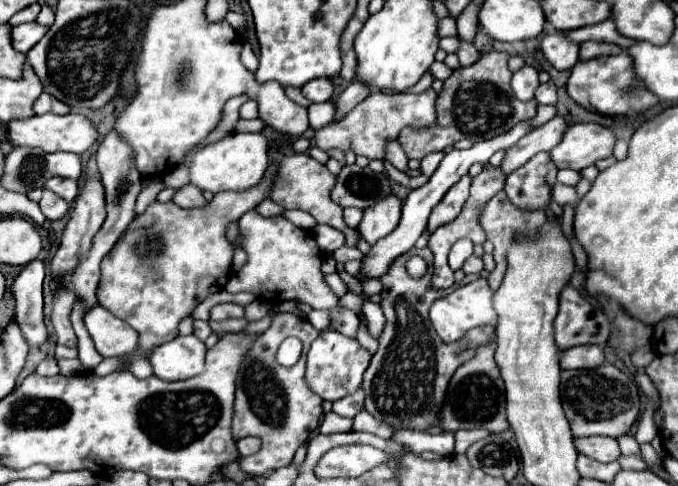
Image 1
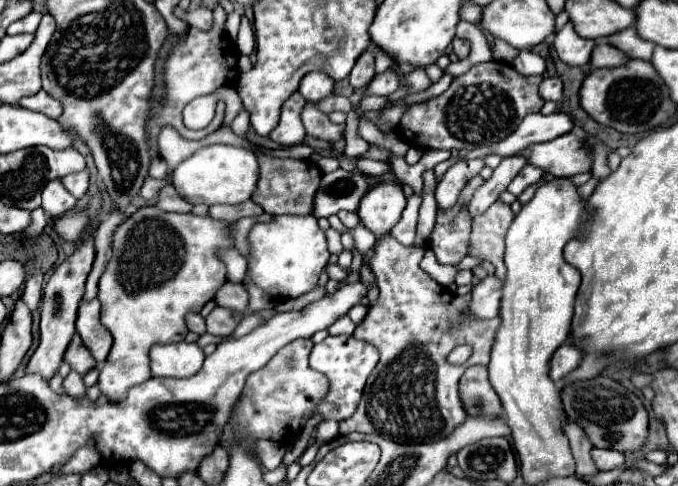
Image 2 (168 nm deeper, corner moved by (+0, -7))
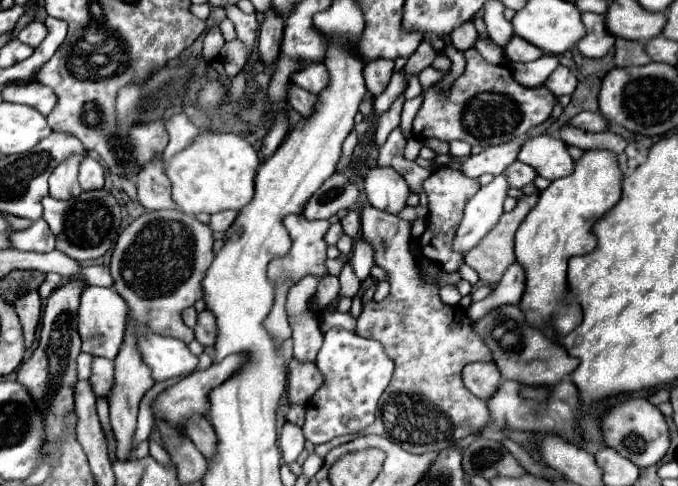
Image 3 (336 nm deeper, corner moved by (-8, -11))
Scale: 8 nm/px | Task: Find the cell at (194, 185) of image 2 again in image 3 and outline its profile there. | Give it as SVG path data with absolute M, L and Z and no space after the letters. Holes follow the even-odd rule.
M203 132L187 148L177 152L165 166L171 180L171 198L177 210L185 214L217 214L223 210L241 210L253 200L253 178L261 160L253 146L231 132Z

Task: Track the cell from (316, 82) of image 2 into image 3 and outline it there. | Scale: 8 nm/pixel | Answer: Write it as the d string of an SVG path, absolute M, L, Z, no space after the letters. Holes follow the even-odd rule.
M317 62L305 64L301 70L291 74L291 80L313 94L319 94L327 86L327 70L323 64Z

